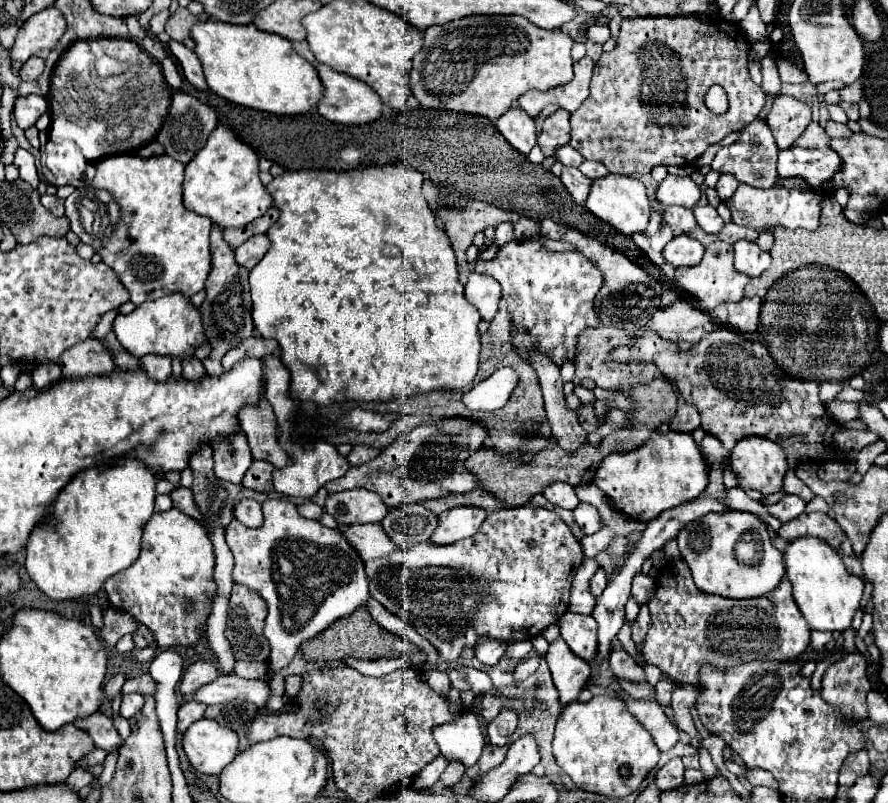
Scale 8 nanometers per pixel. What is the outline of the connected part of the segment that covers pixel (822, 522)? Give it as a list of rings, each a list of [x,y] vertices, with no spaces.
[[[801,513],[799,517],[783,523],[779,529],[779,535],[789,541],[811,535],[827,541],[829,545],[833,545],[833,549],[839,549],[845,533],[837,525],[837,521],[831,519],[827,513]]]

